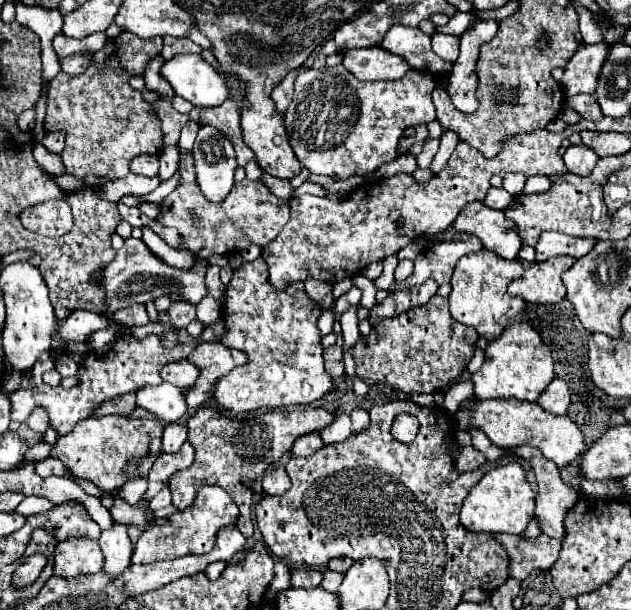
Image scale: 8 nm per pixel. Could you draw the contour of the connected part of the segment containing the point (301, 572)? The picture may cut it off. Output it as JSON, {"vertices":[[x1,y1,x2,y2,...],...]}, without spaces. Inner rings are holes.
{"vertices":[[296,569,292,571,292,587,318,587,322,581,322,573,320,571,312,571,312,569]]}

